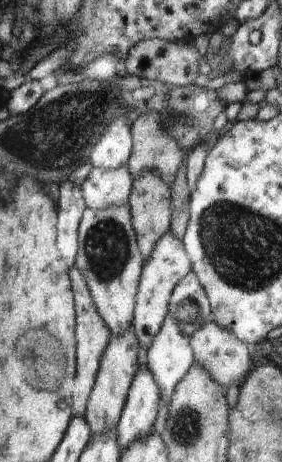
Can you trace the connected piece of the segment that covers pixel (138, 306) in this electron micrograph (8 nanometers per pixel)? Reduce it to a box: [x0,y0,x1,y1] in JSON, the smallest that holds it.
[132,230,191,348]

